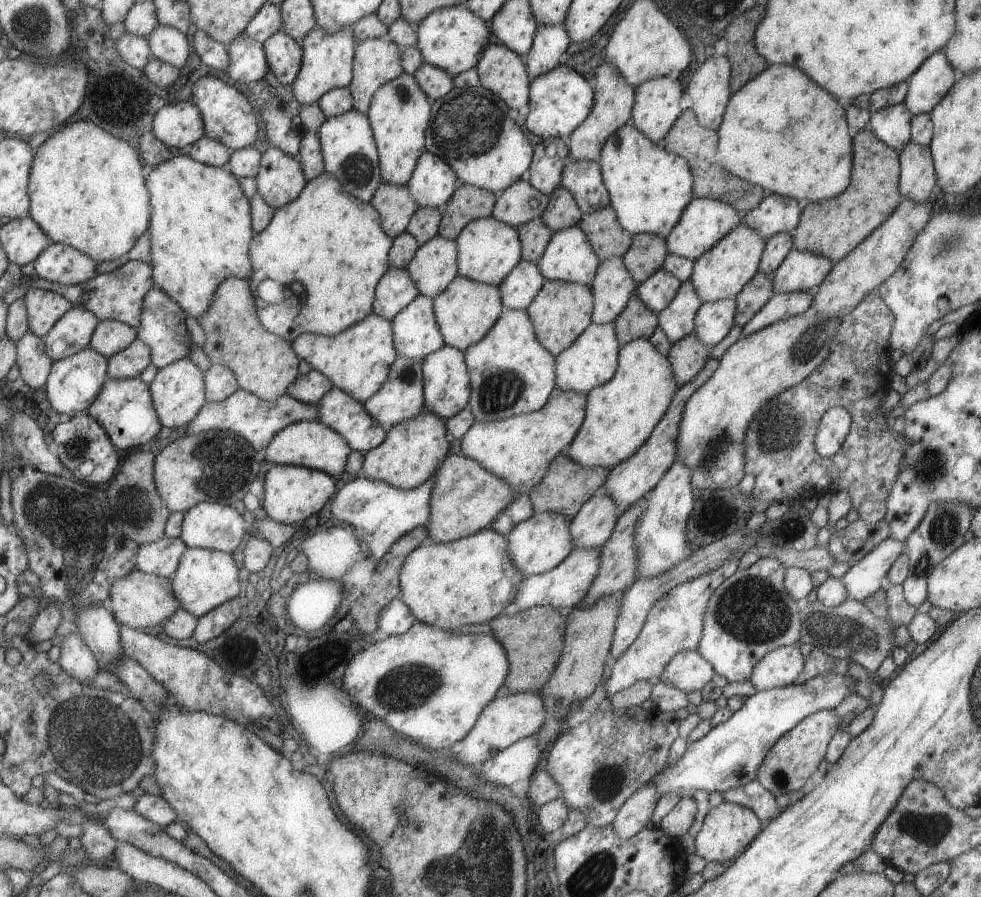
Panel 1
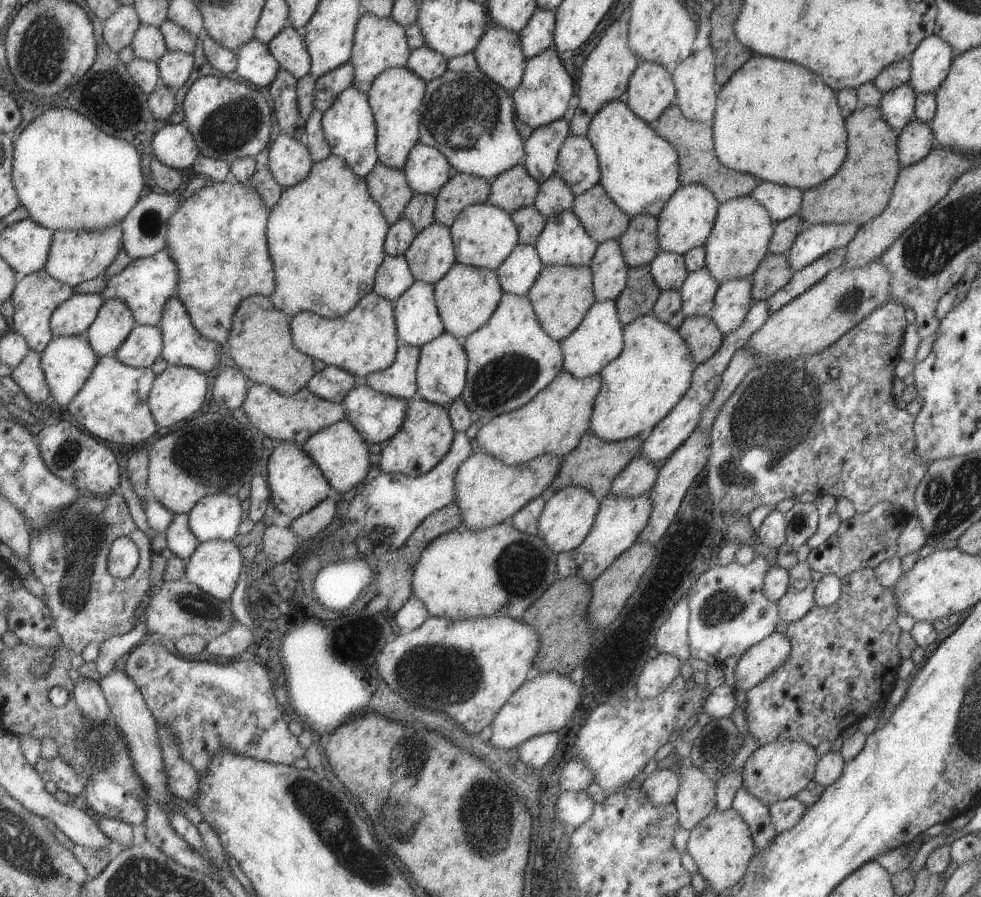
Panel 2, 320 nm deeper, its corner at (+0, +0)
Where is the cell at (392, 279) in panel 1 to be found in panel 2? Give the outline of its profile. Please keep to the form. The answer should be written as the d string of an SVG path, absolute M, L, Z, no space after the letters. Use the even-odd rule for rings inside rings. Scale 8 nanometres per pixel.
M385 255L375 271L372 290L393 302L413 281L404 255Z

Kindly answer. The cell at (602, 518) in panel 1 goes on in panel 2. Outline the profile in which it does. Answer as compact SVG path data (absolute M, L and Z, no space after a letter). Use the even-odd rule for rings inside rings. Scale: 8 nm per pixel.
M635 455L611 481L609 494L618 497L634 497L651 490L659 465L647 457Z

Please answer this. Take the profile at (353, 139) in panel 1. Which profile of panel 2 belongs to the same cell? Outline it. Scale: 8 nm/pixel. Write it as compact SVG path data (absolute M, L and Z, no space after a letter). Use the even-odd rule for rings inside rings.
M355 85L341 91L331 106L322 112L321 126L331 154L343 159L348 167L360 177L366 174L378 161L376 153L376 126L367 95Z

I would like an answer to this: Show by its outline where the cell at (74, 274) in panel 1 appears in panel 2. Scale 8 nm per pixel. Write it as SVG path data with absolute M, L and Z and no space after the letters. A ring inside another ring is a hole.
M120 222L113 223L111 226L98 231L57 229L52 231L52 241L43 269L51 278L74 287L84 280L96 276L101 277L105 268L113 262L120 250L122 250L122 226Z

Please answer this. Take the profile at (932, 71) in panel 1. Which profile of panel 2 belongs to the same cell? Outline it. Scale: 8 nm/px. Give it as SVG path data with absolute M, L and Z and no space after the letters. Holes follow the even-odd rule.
M934 32L926 36L910 54L909 84L917 93L935 92L949 72L954 50Z

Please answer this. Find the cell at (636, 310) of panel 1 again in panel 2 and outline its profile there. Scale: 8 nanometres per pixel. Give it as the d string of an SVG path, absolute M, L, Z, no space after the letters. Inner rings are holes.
M649 265L628 267L625 288L614 300L622 326L651 312L659 293L660 288L652 279Z

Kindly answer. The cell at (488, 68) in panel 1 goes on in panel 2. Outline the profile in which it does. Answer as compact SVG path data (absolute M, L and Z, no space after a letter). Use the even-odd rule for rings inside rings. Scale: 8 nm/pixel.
M499 25L489 26L472 50L478 66L477 70L509 93L513 92L520 83L527 59L522 53L518 35Z

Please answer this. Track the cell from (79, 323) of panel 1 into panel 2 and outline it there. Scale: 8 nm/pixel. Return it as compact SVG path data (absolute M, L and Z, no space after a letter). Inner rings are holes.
M73 293L51 313L49 324L53 336L84 335L103 301L99 293Z

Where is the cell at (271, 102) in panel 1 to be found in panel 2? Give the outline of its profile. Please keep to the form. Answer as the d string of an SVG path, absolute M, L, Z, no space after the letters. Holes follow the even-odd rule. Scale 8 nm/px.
M280 69L271 81L269 90L274 104L275 122L281 132L305 145L305 120L298 111L295 85L296 78L285 69Z

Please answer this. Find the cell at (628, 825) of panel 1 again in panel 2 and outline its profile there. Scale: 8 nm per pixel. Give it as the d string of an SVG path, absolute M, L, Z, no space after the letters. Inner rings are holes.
M673 768L655 769L642 780L641 790L654 805L672 803L679 788L679 773Z

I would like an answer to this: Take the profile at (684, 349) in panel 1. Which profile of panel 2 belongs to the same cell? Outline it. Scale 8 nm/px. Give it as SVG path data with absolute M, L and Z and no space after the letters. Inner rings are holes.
M705 315L684 317L678 331L696 365L713 356L723 340L722 332Z

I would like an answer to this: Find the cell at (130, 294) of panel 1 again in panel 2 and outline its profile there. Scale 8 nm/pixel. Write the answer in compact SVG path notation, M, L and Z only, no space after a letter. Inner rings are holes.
M165 248L161 251L157 251L155 254L145 258L133 259L121 272L115 274L105 281L106 286L101 292L101 296L105 299L119 299L126 305L133 318L139 325L155 325L159 326L163 305L170 298L176 296L176 284L178 281L178 270L175 261L171 258L169 251Z

